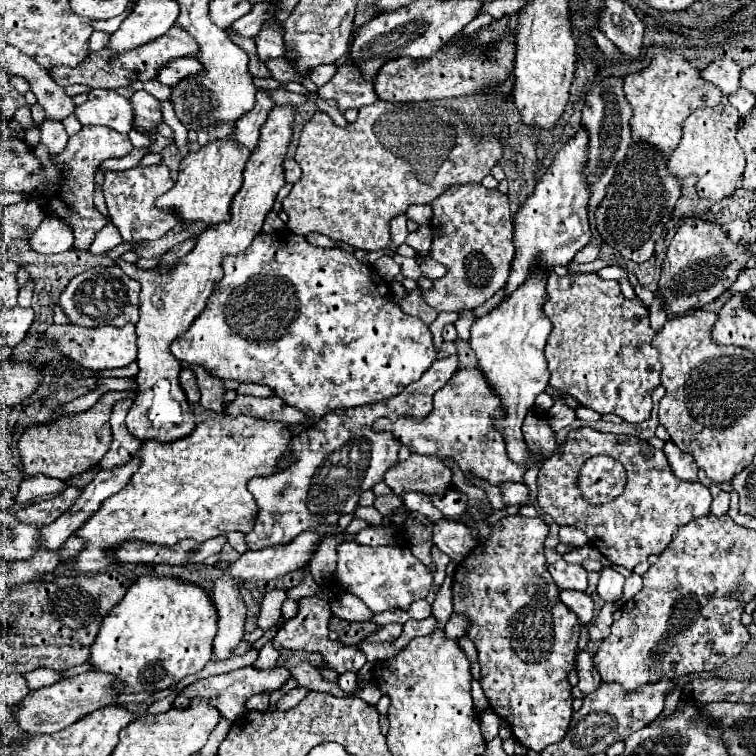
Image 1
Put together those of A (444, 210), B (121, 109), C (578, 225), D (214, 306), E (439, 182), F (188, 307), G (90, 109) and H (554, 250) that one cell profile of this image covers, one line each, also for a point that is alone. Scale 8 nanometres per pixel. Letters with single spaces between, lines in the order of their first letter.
A
B G
C H
D
E
F

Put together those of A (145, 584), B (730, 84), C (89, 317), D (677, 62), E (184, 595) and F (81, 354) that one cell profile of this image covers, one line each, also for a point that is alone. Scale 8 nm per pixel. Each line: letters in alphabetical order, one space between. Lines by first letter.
A E
B
C
D
F

